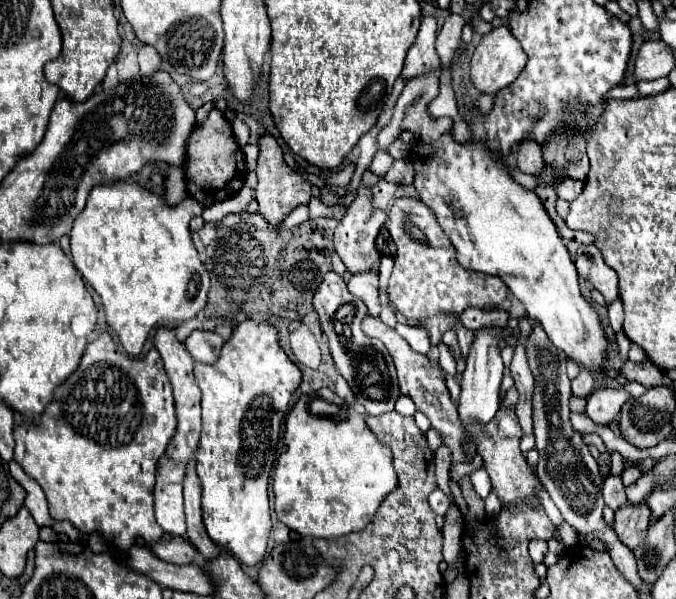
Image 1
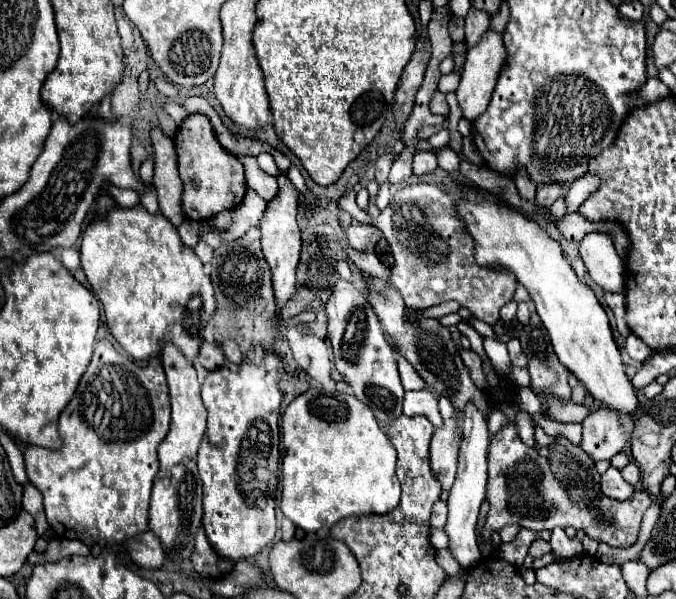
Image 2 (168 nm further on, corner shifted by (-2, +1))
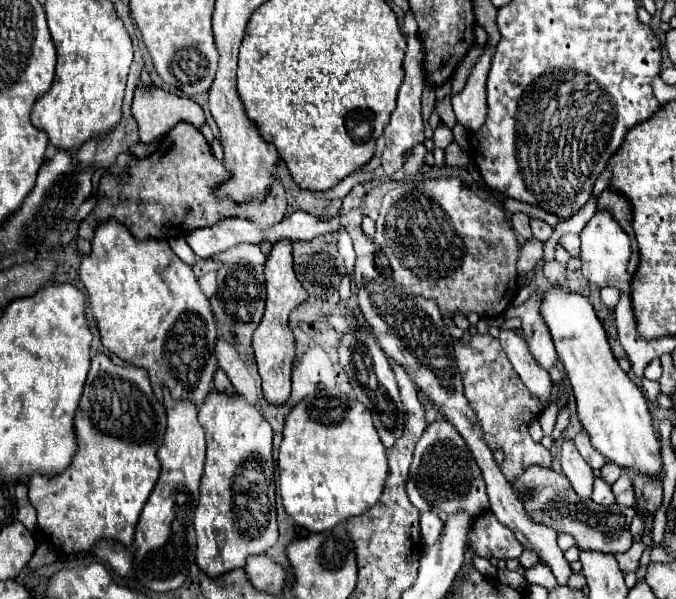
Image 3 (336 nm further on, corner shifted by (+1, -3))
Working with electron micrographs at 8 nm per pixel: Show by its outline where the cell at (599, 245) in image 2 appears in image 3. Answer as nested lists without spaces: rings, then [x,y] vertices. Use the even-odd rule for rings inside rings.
[[[595,211],[595,215],[589,219],[589,223],[581,233],[583,275],[597,287],[617,285],[621,287],[621,293],[629,293],[629,285],[631,285],[631,277],[627,275],[629,257],[631,257],[631,243],[627,233],[617,225],[617,221],[613,221],[611,213]]]

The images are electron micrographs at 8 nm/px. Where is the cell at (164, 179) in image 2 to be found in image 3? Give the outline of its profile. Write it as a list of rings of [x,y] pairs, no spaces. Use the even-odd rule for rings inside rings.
[[[159,87],[135,89],[133,117],[139,125],[139,137],[143,143],[159,139],[179,121],[187,121],[195,127],[201,127],[205,123],[203,109],[195,101],[181,99]]]

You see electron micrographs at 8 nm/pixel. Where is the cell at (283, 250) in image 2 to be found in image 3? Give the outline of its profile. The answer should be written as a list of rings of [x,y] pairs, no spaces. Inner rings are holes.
[[[279,241],[273,245],[271,255],[265,263],[265,283],[267,283],[267,305],[259,327],[253,333],[253,349],[257,359],[257,369],[263,379],[263,397],[271,405],[285,405],[291,395],[291,369],[295,361],[295,337],[287,325],[289,313],[309,299],[303,285],[297,281],[293,271],[291,241]]]

